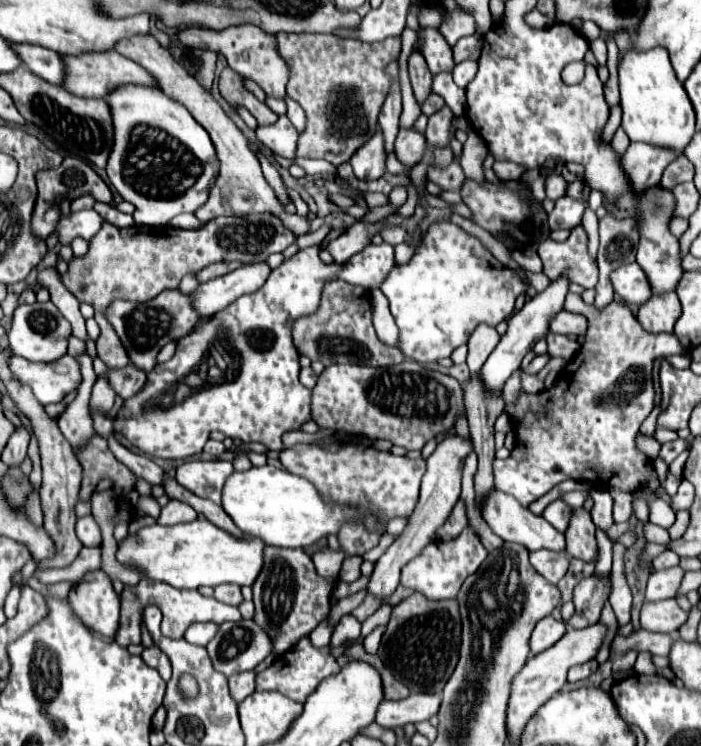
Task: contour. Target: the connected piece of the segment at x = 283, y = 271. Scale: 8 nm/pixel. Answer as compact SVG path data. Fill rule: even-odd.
M309 247L309 249L303 249L303 251L299 251L299 253L297 253L297 255L293 255L293 257L291 257L291 259L285 259L285 261L283 261L283 263L281 263L281 265L279 265L279 267L277 267L277 269L275 269L275 271L271 271L271 275L269 275L269 279L267 279L267 283L265 283L265 285L263 285L263 287L261 287L261 289L259 289L259 291L255 291L255 293L251 293L251 295L243 295L243 297L239 297L239 299L237 299L237 301L235 301L235 303L231 303L231 307L227 307L227 309L223 309L223 311L219 311L219 313L217 313L217 315L213 315L213 317L211 317L211 319L209 319L209 321L207 321L207 323L201 323L201 325L197 325L197 327L195 327L195 331L191 331L191 333L189 333L189 335L185 335L185 337L181 337L181 339L179 339L179 341L177 341L177 351L175 351L175 355L173 355L173 357L171 357L171 359L169 359L169 361L165 361L165 363L159 363L159 365L155 365L155 369L153 369L153 371L151 371L151 373L149 373L149 379L147 379L147 385L145 385L145 387L143 387L143 391L141 391L141 393L139 393L139 395L135 395L135 399L127 399L127 401L125 401L125 405L123 405L123 407L121 407L121 411L119 411L119 415L117 415L117 417L115 417L115 431L117 431L117 433L123 433L123 435L125 435L125 437L127 437L127 439L129 439L129 441L131 441L131 445L135 445L135 447L139 447L139 449L141 449L141 451L143 451L143 453L151 453L151 455L155 455L155 457L163 457L163 459L185 459L185 457L191 457L191 455L195 455L195 453L201 453L201 449L203 449L203 445L205 445L205 443L207 443L207 439L209 439L209 433L211 433L211 431L221 431L221 433L223 433L223 435L225 435L225 437L231 437L231 439L241 439L241 441L245 441L245 443L261 443L261 445L265 445L265 447L267 447L267 449L273 449L273 451L279 451L279 449L281 449L281 445L283 445L283 443L281 443L281 437L283 437L283 433L285 433L285 431L291 431L291 429L301 429L301 425L303 425L303 423L305 423L305 421L309 421L309 419L311 419L311 389L307 389L307 387L305 387L305 385L301 385L301 381L299 381L299 353L297 353L297 349L295 349L295 345L293 345L293 337L291 337L291 329L293 329L293 323L295 323L295 321L297 321L297 319L299 319L299 317L309 317L309 315L315 315L315 311L319 311L319 305L321 305L321 291L323 291L323 285L325 285L325 283L327 283L327 281L331 281L331 279L335 279L335 277L337 277L337 273L339 273L339 271L343 271L343 265L333 265L333 267L331 267L331 265L325 265L325 263L323 263L323 261L321 261L321 259L319 259L319 251L317 251L317 247ZM233 351L235 351L235 361L239 361L239 367L233 367L233 369L229 369L229 367L231 367L231 365L233 365Z

